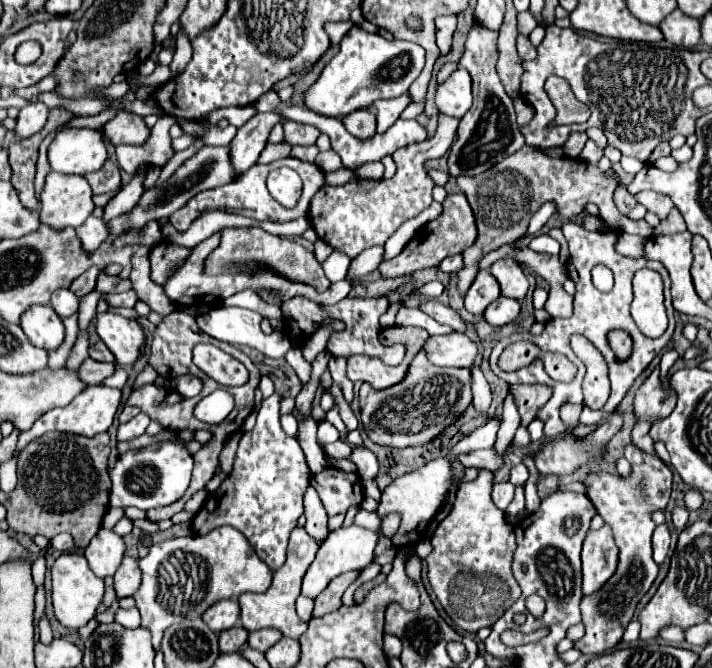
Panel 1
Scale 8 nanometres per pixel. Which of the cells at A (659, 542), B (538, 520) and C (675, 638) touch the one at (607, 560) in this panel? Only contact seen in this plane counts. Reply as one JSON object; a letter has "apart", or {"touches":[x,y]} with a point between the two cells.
{"A":"apart","B":{"touches":[581,563]},"C":"apart"}

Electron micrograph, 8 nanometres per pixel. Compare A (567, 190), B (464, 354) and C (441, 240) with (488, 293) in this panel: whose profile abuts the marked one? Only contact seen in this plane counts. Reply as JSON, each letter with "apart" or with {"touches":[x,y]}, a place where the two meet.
{"A":{"touches":[471,283]},"B":"apart","C":"apart"}

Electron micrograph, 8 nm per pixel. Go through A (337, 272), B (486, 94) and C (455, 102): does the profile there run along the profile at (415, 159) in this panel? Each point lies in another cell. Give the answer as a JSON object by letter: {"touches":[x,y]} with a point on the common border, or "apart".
{"A":{"touches":[344,253]},"B":{"touches":[455,135]},"C":{"touches":[451,115]}}

